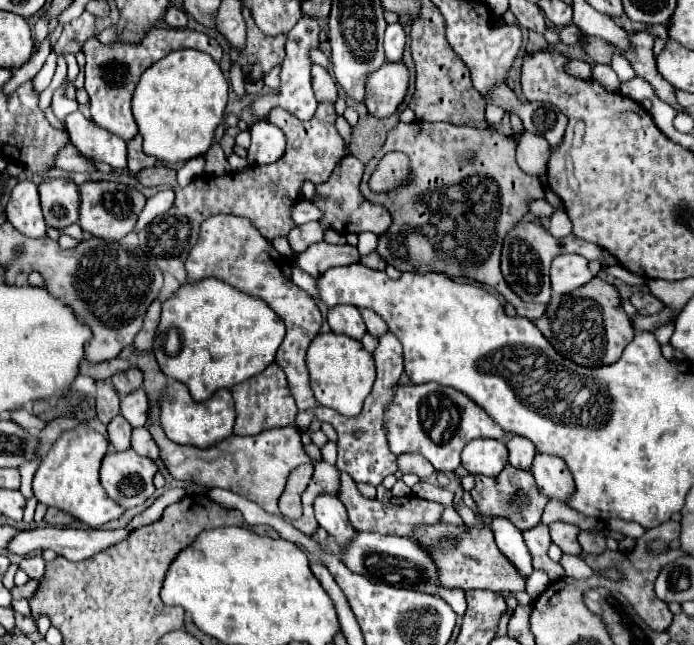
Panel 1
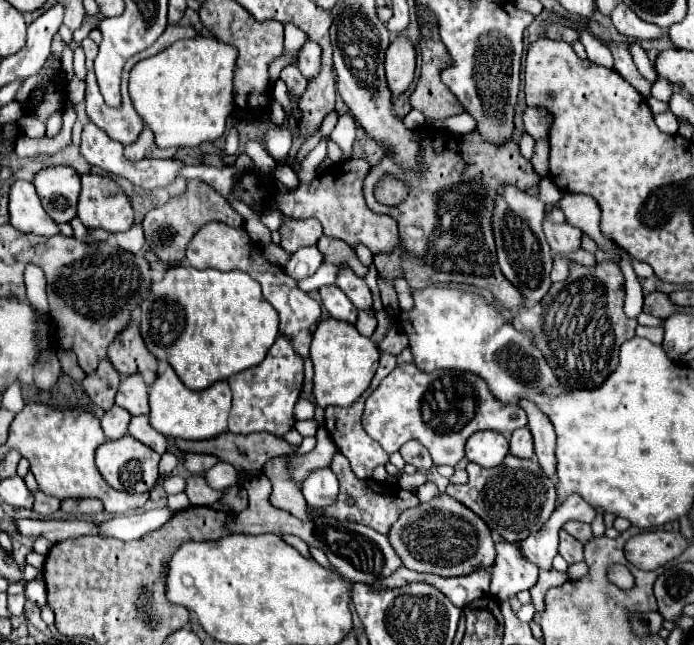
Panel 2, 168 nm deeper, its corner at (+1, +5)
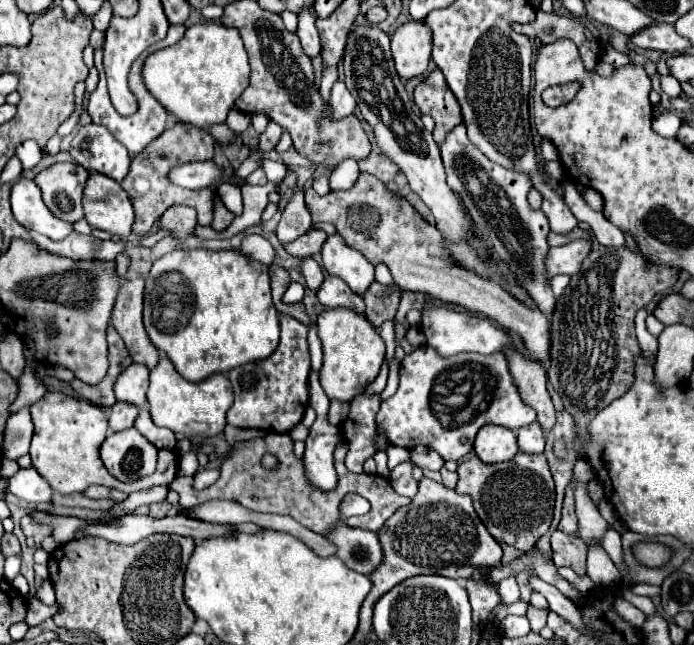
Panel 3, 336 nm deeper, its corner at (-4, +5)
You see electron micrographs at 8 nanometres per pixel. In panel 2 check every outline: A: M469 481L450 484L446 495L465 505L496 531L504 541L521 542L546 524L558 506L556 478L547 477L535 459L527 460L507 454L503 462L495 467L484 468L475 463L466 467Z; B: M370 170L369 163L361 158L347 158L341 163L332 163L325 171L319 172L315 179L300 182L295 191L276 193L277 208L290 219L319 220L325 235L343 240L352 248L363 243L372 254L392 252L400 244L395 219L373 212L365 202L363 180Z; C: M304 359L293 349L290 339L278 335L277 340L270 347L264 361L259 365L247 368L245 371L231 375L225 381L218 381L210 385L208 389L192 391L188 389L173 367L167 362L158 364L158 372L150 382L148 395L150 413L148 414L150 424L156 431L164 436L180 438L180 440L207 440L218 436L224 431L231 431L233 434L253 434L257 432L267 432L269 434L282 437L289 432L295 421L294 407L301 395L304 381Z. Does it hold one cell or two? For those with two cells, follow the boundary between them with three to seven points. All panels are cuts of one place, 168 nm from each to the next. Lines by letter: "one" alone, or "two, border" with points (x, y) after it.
A: one
B: one
C: two, border (225, 380), (228, 382), (231, 391), (231, 406), (227, 420), (228, 429)

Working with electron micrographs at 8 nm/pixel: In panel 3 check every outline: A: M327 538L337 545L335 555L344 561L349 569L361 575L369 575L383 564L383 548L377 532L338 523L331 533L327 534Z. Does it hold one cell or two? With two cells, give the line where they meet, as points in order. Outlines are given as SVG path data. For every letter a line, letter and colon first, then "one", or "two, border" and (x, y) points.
A: one

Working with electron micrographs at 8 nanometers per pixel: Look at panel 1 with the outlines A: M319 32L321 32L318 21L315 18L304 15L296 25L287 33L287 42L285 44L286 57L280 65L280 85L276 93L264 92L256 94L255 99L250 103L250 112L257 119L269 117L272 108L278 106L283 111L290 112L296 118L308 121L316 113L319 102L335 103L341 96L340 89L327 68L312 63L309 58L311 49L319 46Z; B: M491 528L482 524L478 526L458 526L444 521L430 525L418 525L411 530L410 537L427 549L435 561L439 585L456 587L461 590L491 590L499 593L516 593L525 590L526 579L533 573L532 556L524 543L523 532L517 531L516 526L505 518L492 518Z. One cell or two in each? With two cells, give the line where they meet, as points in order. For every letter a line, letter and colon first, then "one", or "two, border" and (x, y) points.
A: two, border (313, 63), (310, 67), (311, 87), (314, 96), (319, 101)
B: two, border (491, 528), (496, 548), (508, 560), (516, 573), (525, 580)

